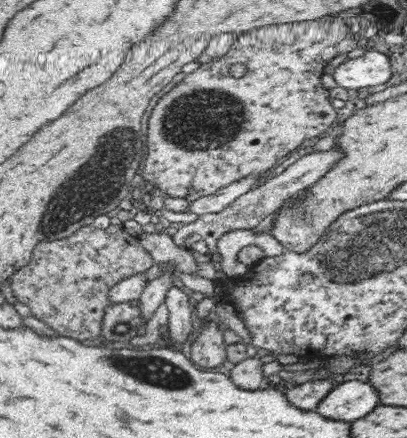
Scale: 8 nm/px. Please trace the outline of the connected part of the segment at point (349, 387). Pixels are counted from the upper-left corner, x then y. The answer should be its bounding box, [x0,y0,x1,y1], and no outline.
[318,381,378,421]

